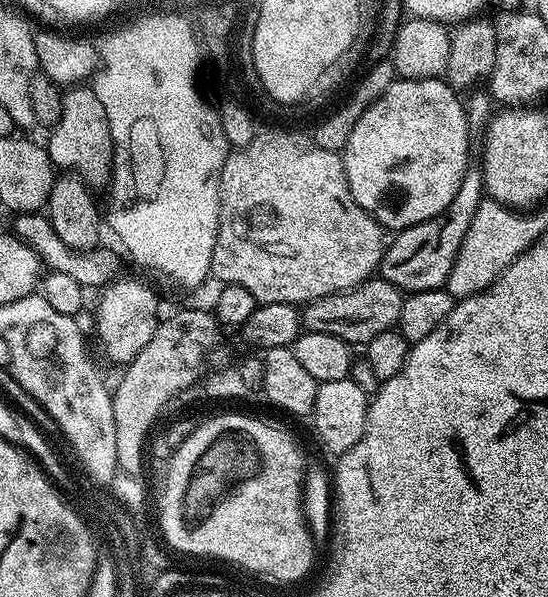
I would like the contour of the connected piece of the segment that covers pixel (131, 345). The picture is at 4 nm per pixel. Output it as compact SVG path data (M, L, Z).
M114 278L112 281L100 288L97 299L97 339L101 342L101 351L113 363L124 365L130 363L143 349L143 345L147 345L147 341L151 341L151 337L155 333L159 322L159 314L157 315L157 295L145 283L140 283L137 279L120 279Z

